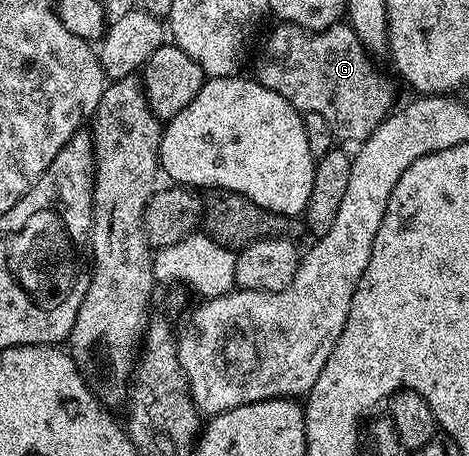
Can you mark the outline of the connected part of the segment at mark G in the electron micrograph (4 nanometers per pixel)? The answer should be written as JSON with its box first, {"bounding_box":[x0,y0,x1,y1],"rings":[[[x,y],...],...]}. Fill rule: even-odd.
{"bounding_box":[255,24,395,144],"rings":[[[277,24],[257,58],[255,78],[264,86],[279,92],[279,96],[283,96],[283,100],[290,102],[297,110],[305,114],[319,112],[319,116],[323,116],[323,120],[331,124],[334,139],[341,141],[342,138],[345,142],[360,144],[367,140],[367,136],[371,136],[371,132],[375,132],[375,128],[379,128],[379,124],[389,117],[395,106],[393,90],[389,87],[388,80],[373,67],[369,58],[372,58],[370,51],[366,50],[357,33],[348,24],[312,32],[305,31],[301,26]]]}

